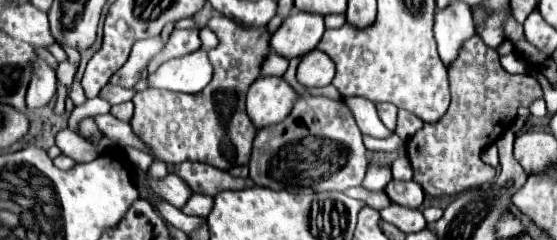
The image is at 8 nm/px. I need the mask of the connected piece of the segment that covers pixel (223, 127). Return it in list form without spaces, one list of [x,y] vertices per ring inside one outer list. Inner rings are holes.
[[[224,16],[212,18],[208,22],[208,28],[220,40],[214,50],[208,50],[212,64],[210,84],[198,94],[180,94],[152,88],[138,92],[132,98],[136,110],[130,126],[134,134],[142,138],[160,160],[175,164],[172,173],[186,180],[194,192],[214,196],[222,190],[244,190],[248,186],[254,186],[250,178],[234,178],[224,170],[248,164],[250,160],[256,128],[246,114],[244,100],[250,84],[260,76],[264,56],[270,52],[270,34],[266,32],[266,28],[238,26],[234,20]]]

